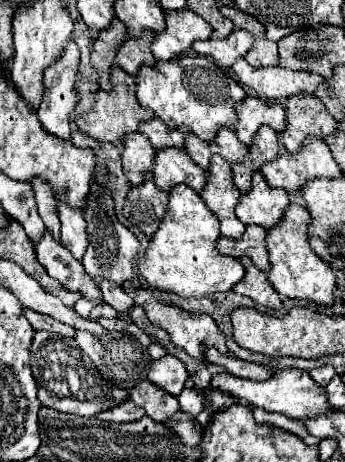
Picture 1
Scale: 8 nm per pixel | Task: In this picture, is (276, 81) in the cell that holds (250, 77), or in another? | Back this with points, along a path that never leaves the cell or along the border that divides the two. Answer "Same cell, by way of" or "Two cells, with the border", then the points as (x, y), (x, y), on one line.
Same cell, by way of (263, 72)

